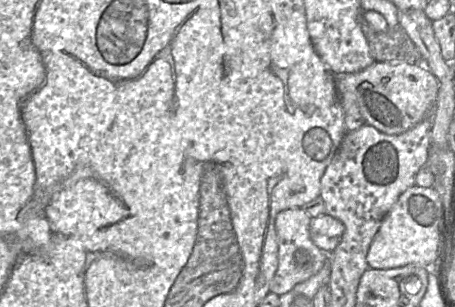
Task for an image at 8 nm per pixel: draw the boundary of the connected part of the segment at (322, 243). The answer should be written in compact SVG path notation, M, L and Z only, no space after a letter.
M323 214L310 220L310 238L319 249L327 254L335 250L344 231L344 224L328 214Z

